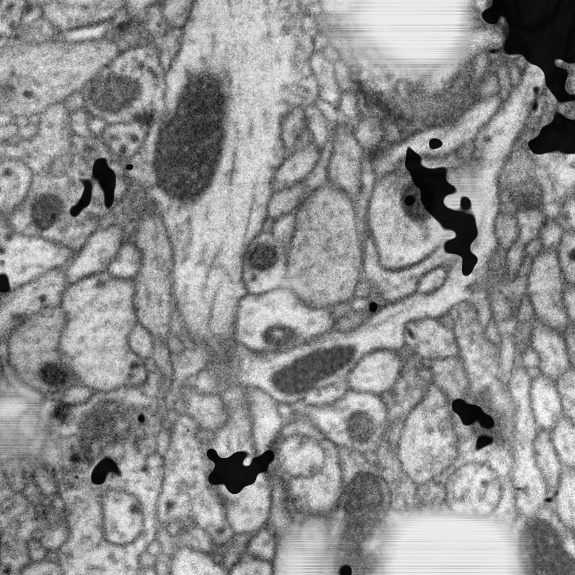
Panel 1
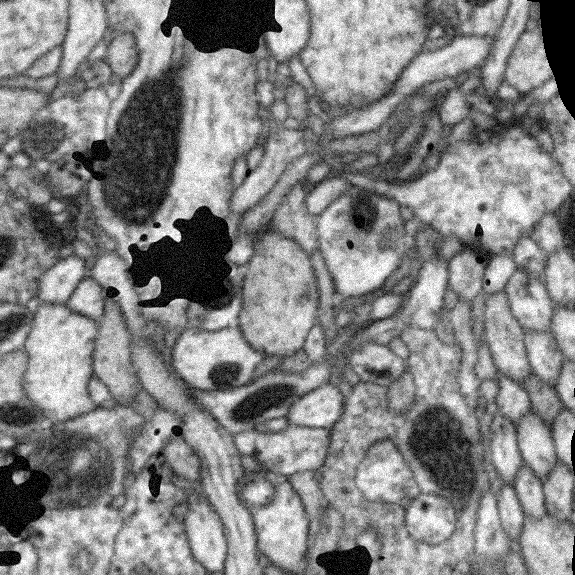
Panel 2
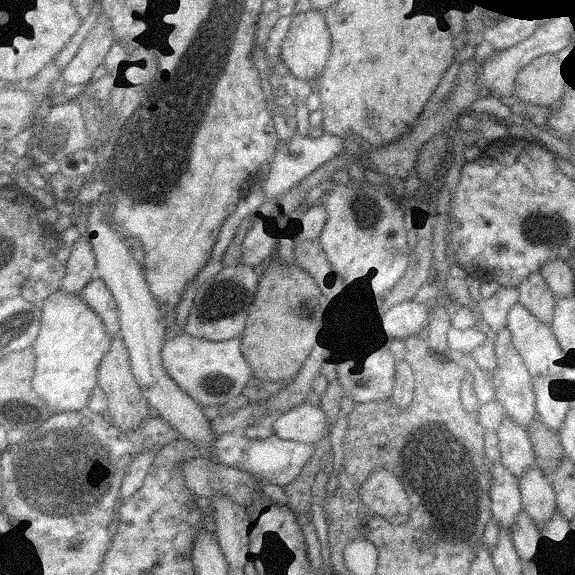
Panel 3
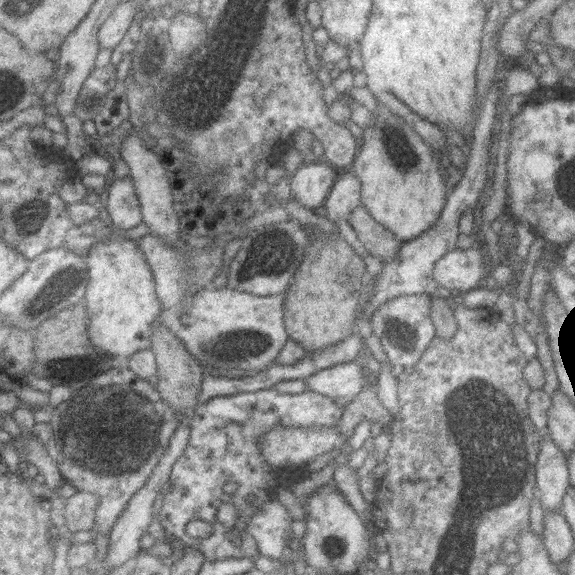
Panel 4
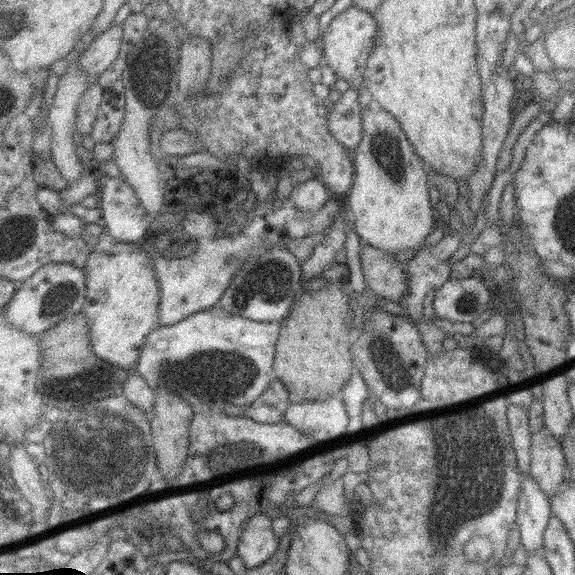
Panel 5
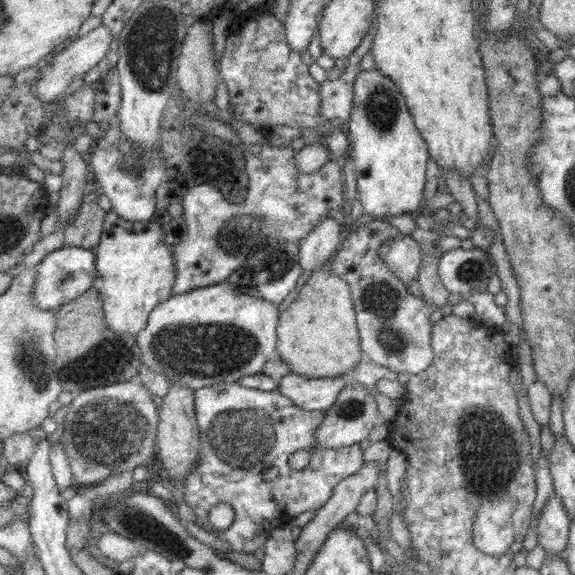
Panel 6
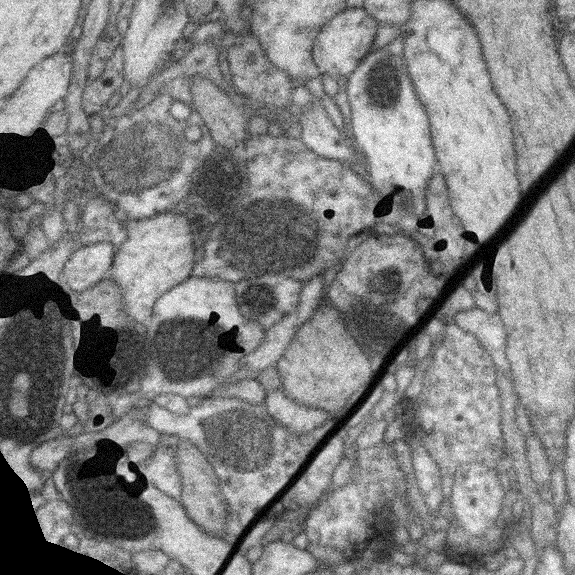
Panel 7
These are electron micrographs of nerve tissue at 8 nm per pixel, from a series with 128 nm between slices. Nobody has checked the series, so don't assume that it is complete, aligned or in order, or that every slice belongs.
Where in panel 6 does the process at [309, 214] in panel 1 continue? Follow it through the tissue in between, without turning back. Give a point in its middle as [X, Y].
[318, 337]

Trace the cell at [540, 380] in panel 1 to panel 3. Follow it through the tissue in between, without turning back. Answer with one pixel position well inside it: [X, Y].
[505, 504]

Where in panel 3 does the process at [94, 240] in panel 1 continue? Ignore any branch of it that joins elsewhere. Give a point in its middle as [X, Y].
[82, 269]

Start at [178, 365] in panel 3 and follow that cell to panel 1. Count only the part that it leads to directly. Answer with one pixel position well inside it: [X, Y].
[276, 322]

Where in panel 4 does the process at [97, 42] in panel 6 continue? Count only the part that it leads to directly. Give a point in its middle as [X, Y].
[114, 31]

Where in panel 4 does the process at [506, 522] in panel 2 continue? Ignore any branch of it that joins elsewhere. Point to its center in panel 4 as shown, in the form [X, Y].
[558, 540]

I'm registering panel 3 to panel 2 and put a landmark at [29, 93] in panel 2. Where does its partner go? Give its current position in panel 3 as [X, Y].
[43, 93]

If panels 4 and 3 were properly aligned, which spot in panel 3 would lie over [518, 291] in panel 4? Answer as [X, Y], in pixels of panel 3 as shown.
[474, 339]

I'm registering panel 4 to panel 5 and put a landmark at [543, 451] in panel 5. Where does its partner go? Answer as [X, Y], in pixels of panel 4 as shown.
[562, 438]

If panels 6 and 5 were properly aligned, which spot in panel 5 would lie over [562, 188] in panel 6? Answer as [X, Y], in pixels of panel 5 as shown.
[559, 222]

